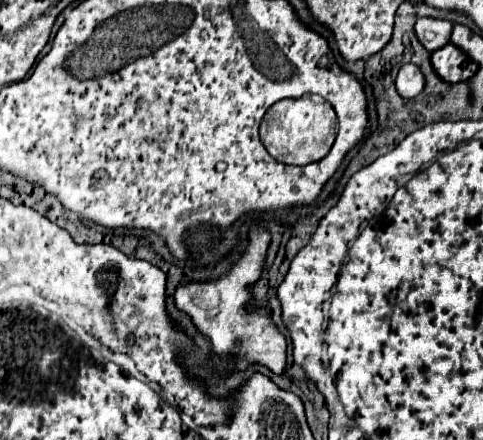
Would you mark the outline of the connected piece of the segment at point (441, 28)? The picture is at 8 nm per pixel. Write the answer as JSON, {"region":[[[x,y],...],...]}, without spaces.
{"region":[[[422,17],[422,19],[416,21],[414,29],[416,29],[416,35],[418,35],[420,43],[428,51],[436,51],[436,49],[444,47],[446,43],[450,43],[452,21],[448,21],[448,19],[434,19],[434,17]]]}

